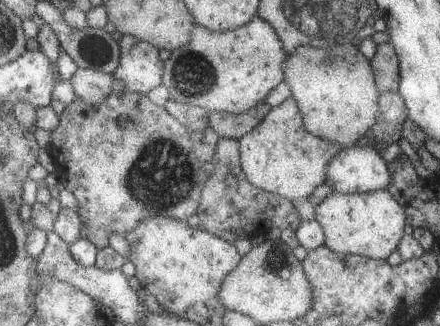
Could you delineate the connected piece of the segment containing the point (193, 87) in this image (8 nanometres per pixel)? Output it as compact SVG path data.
M257 17L249 24L227 32L214 32L198 24L194 28L191 44L173 51L166 60L164 86L170 92L170 98L177 102L204 107L209 111L241 114L266 101L269 94L286 81L289 55L278 31L266 19Z

